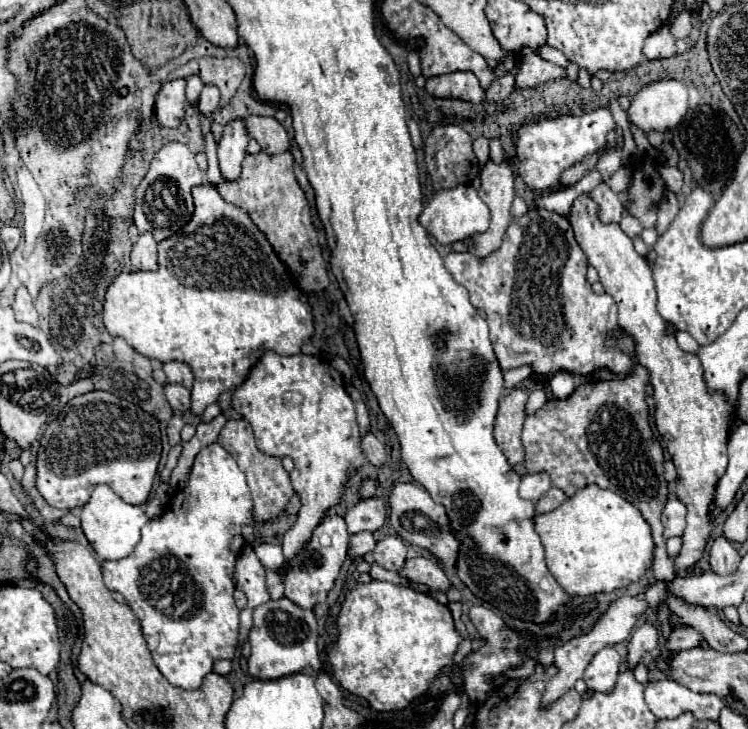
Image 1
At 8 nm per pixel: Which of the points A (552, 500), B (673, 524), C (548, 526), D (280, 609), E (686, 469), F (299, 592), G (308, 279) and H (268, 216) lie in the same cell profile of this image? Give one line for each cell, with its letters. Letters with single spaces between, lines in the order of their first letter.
A
B
C
D
E
F
G H

